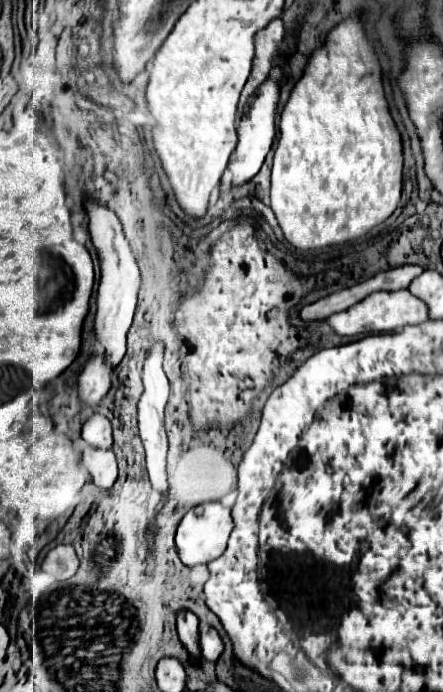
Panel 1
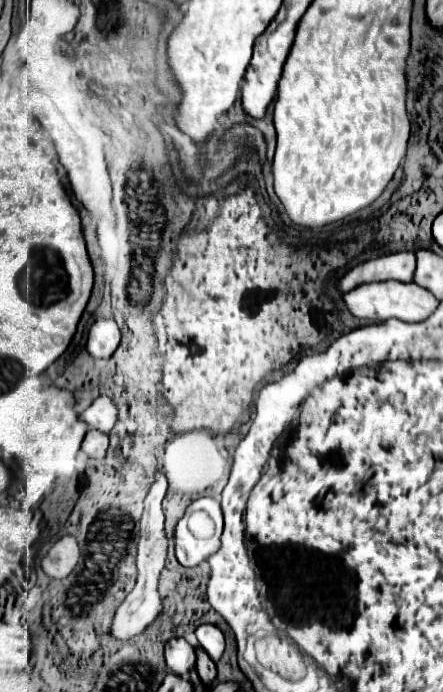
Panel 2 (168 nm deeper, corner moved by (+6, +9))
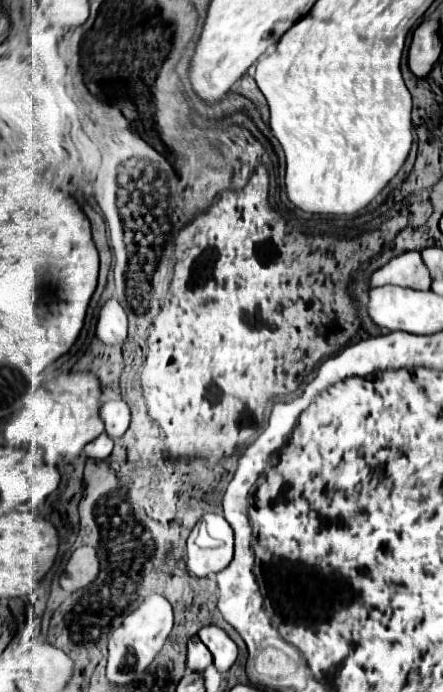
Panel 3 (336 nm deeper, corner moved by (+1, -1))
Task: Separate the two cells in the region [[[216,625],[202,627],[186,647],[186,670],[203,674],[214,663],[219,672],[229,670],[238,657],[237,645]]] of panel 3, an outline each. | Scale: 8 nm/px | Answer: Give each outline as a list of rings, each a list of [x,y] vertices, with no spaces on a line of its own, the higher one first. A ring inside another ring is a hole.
[[[208,625],[198,631],[198,637],[209,649],[219,672],[226,672],[235,664],[238,657],[237,645],[225,631],[216,625]]]
[[[198,635],[191,637],[186,647],[186,670],[203,674],[212,663],[213,656],[210,655],[209,649],[199,639]]]

